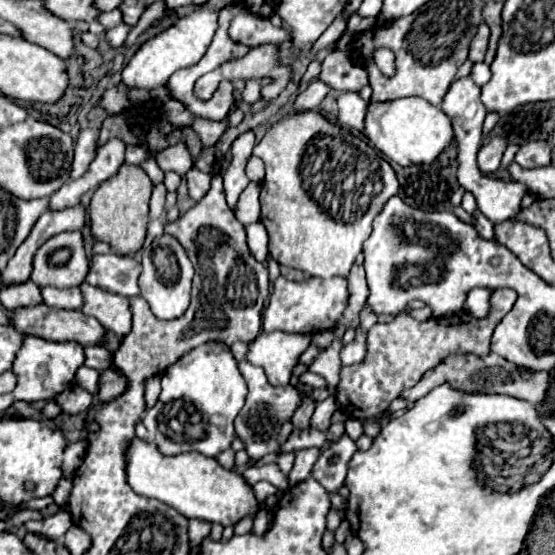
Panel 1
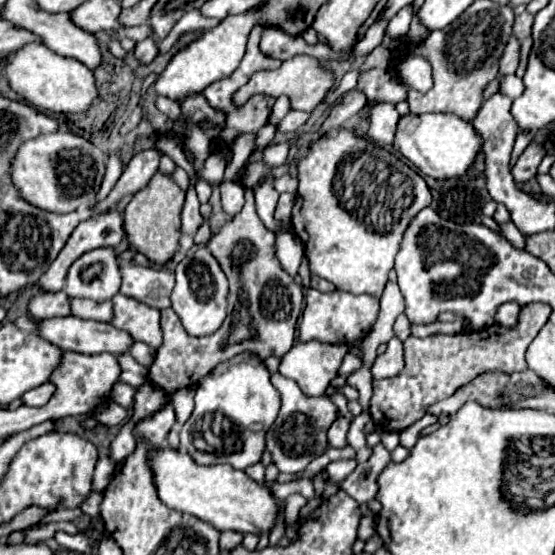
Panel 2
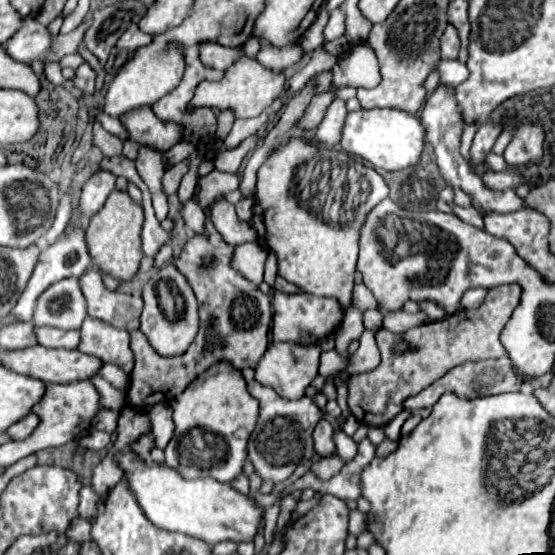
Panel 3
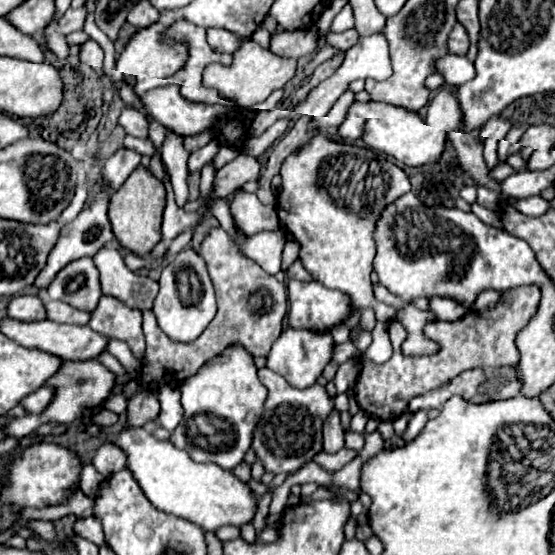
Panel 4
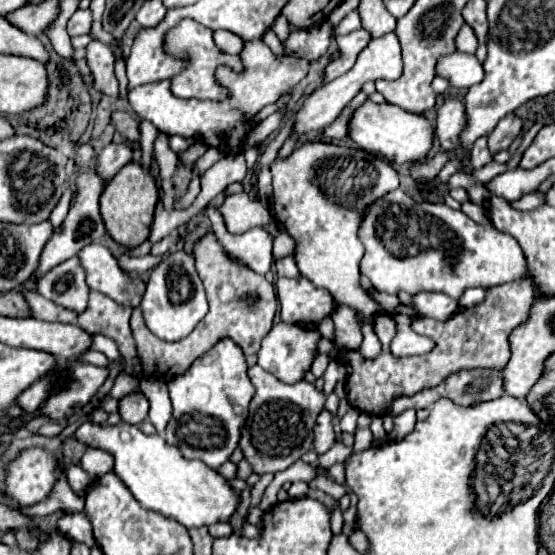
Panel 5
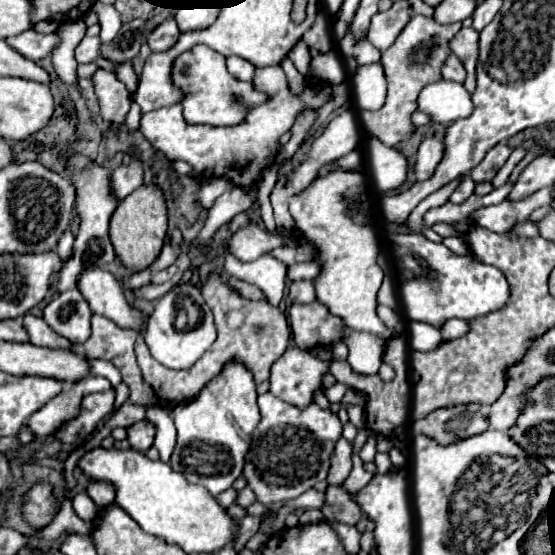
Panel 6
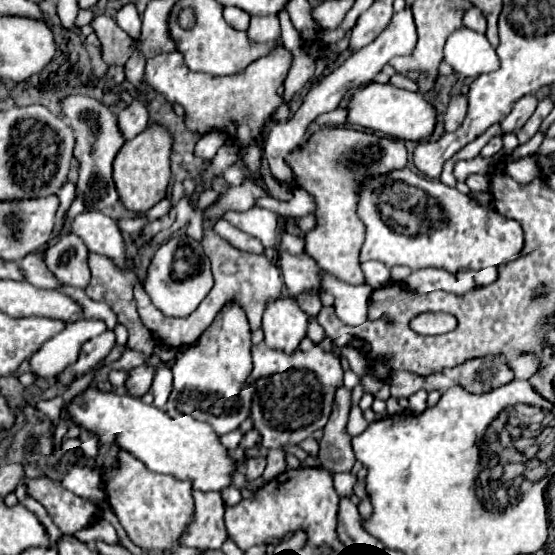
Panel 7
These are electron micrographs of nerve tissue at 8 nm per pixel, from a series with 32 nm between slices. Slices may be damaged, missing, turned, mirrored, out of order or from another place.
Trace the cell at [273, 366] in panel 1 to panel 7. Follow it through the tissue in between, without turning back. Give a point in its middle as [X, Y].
[285, 325]

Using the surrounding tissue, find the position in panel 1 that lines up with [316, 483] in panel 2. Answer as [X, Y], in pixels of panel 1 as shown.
[282, 469]

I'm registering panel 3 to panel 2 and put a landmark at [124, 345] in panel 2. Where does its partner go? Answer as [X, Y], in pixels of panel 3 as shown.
[98, 370]

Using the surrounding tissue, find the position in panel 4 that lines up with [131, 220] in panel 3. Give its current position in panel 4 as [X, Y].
[152, 201]

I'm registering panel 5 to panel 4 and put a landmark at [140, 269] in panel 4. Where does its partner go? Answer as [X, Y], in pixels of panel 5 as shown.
[130, 268]

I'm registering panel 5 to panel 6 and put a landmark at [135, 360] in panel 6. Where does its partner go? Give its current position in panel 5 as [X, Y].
[130, 332]

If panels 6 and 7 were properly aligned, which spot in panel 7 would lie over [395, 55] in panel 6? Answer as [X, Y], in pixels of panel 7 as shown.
[423, 6]

